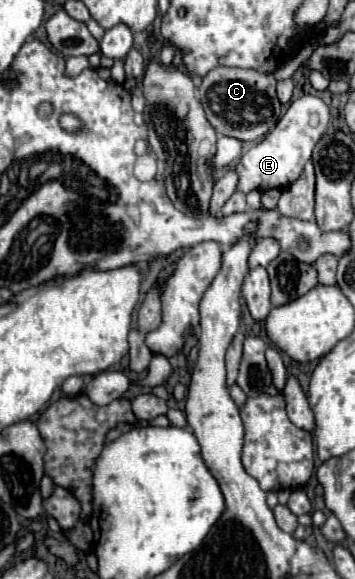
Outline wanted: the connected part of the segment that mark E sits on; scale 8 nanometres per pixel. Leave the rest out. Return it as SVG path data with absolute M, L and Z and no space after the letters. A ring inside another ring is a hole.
M307 94L307 96L293 100L289 110L285 112L285 116L277 122L277 126L263 140L259 140L251 148L247 148L243 152L243 156L239 158L239 162L235 166L235 172L239 176L237 190L241 190L243 194L247 194L251 190L267 192L271 188L283 190L289 184L293 184L301 176L305 162L311 160L311 152L313 152L315 144L327 132L329 120L331 120L331 112L319 96Z

